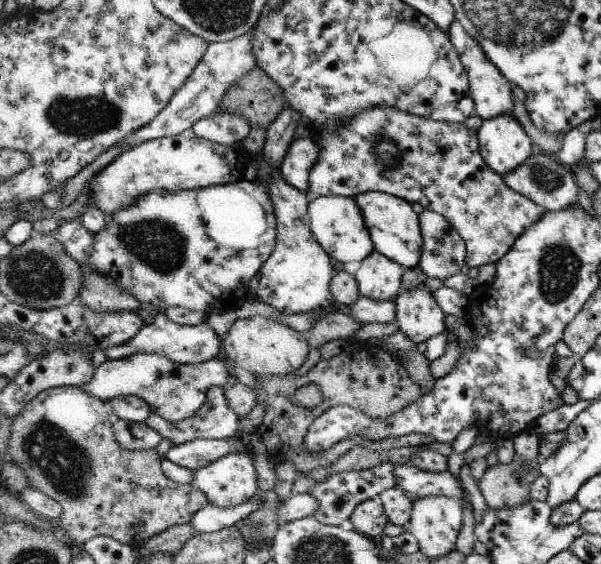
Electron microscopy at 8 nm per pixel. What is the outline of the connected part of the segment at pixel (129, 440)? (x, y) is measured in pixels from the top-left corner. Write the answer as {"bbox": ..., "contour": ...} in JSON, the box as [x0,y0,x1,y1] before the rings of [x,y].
{"bbox":[115,418,164,451],"contour":[[[116,418],[115,428],[117,439],[125,449],[135,451],[157,449],[164,438],[147,422],[132,422]]]}

